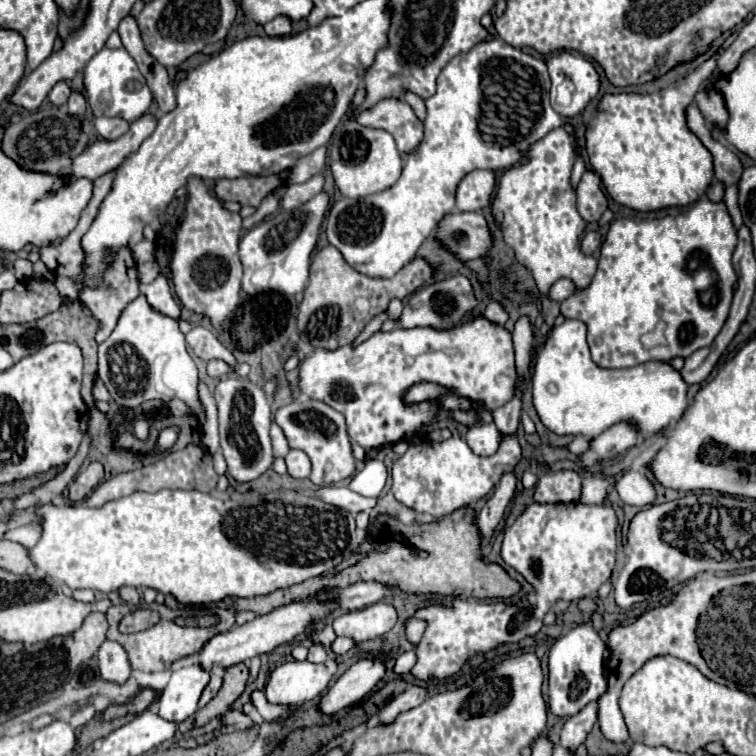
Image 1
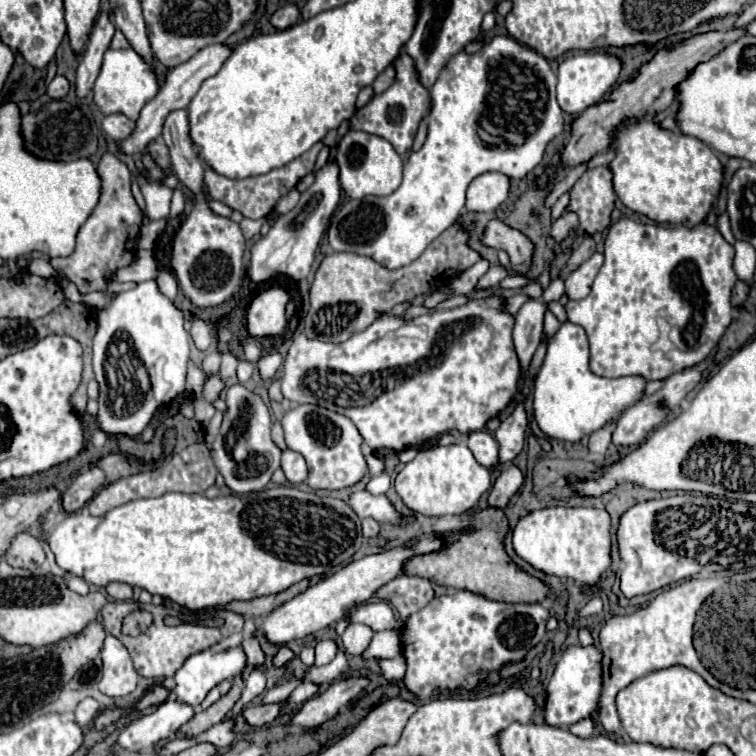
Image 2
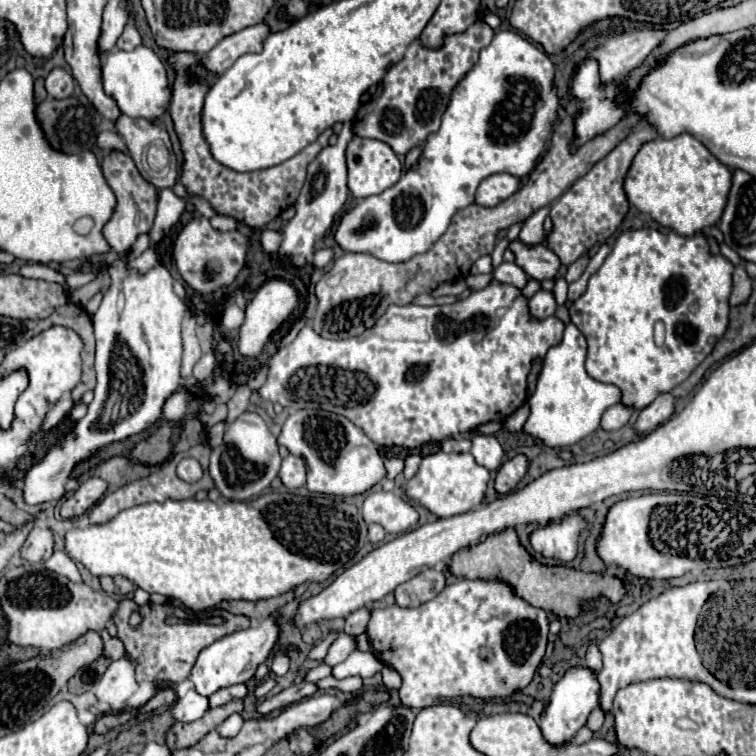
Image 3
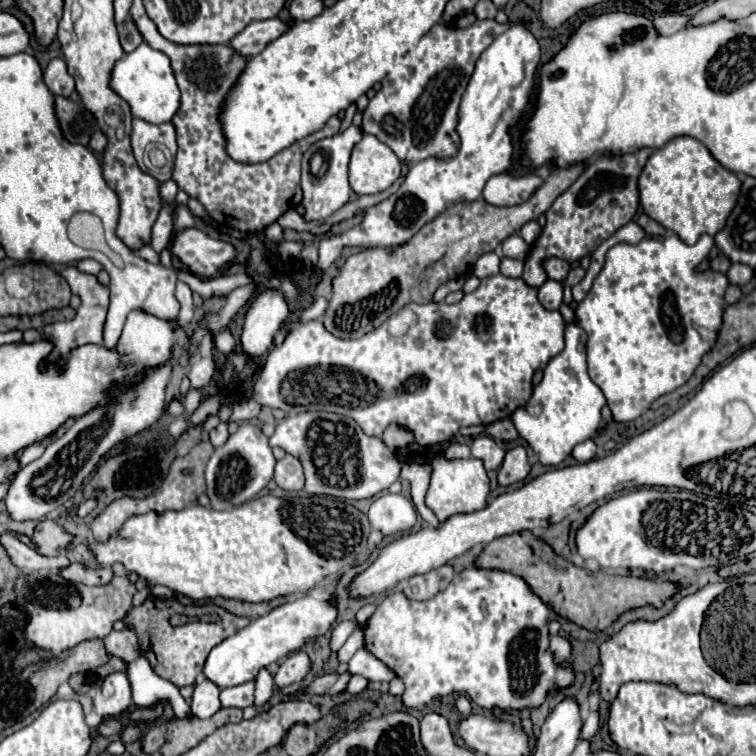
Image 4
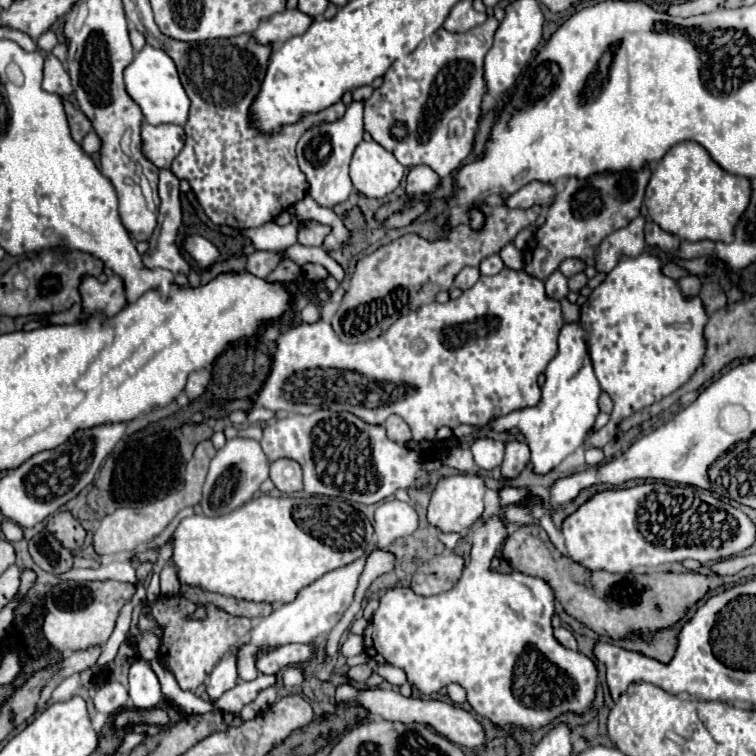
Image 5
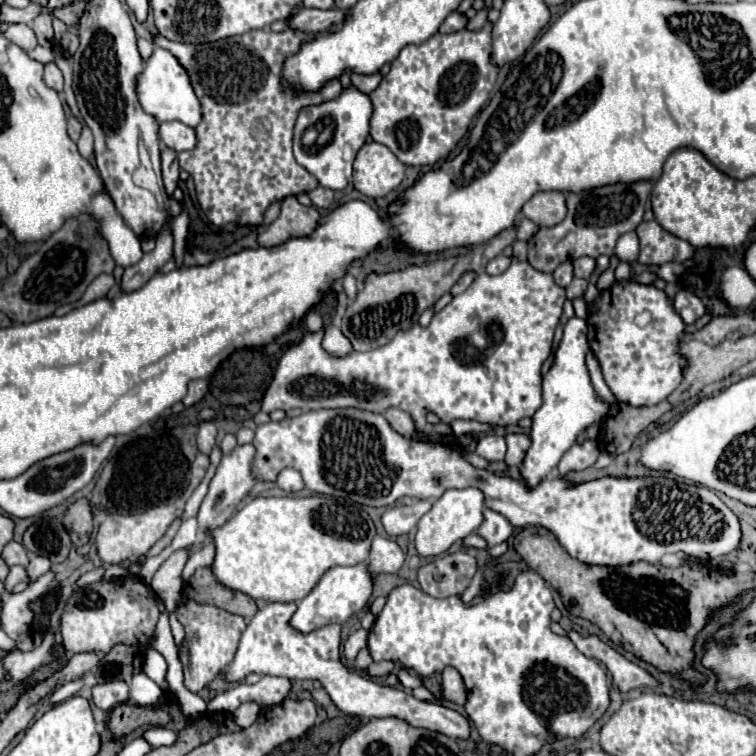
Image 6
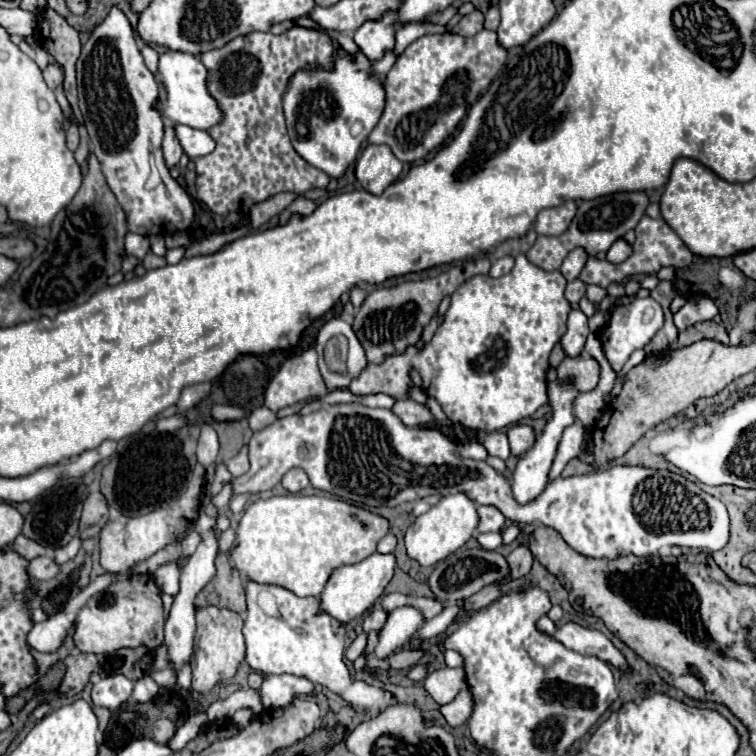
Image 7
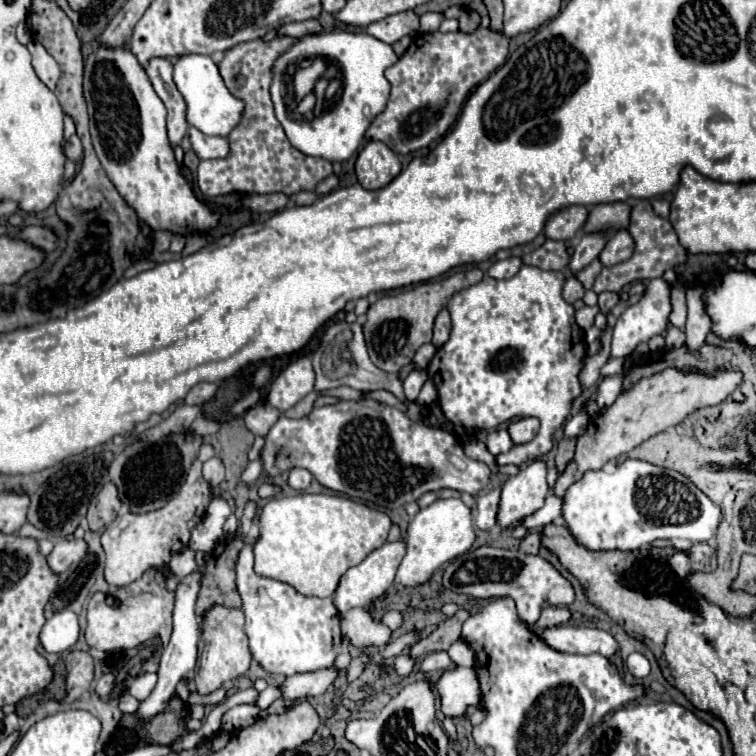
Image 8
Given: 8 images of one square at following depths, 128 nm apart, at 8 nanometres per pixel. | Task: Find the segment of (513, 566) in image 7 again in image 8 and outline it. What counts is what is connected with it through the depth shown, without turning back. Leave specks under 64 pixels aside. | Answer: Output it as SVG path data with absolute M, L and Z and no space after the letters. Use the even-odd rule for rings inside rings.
M532 530L532 532L528 532L526 534L526 538L522 540L522 544L520 544L520 548L526 552L526 554L536 554L538 550L540 550L540 540L542 540L542 536L540 536L540 530Z

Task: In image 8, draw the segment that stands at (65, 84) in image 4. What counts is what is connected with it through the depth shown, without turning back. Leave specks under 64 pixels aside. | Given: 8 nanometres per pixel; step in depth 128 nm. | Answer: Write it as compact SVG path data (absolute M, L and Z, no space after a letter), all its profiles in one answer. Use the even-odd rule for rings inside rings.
M32 40L28 43L27 48L30 48L30 54L32 54L32 66L38 74L38 78L50 88L54 90L56 88L56 82L60 78L60 68L56 64L56 60L42 48L42 44L36 40Z

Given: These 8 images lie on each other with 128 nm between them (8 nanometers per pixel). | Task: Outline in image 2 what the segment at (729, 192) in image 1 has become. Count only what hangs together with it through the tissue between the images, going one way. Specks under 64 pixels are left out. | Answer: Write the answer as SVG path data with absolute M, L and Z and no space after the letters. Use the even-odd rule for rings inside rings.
M727 212L720 215L717 221L717 226L724 239L733 246L736 240L730 228L730 221Z

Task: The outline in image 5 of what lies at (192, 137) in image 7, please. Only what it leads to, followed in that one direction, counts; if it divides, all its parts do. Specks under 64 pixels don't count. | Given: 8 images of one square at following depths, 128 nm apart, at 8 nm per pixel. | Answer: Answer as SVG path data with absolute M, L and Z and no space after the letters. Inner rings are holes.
M146 124L142 126L144 156L158 168L168 168L170 162L184 148L184 128L176 124Z

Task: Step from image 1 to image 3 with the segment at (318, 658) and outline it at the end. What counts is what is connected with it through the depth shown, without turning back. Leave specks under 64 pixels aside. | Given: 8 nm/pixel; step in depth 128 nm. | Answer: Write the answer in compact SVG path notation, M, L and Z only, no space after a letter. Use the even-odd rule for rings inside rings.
M342 632L342 634L338 636L338 640L330 646L330 650L328 650L324 662L330 664L330 666L336 666L336 664L344 662L354 650L356 650L356 638Z

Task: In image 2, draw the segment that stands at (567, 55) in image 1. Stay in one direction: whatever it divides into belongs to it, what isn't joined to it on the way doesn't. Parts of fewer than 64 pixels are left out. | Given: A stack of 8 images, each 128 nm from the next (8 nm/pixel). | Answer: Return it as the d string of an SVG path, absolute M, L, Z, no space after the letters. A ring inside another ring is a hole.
M594 50L566 58L558 68L558 104L568 114L580 114L590 104L598 102L622 72L622 58L614 52Z

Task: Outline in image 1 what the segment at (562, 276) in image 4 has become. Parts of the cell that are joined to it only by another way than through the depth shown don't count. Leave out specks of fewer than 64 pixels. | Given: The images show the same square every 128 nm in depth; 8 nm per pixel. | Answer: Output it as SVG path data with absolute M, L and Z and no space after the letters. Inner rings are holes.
M452 212L444 216L436 236L462 260L478 258L494 244L490 226L478 212Z

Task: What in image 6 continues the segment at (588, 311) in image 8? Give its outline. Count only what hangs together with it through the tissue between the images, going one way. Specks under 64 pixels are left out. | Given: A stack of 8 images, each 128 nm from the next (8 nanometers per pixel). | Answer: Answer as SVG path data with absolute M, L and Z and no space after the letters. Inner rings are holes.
M570 318L564 324L564 336L556 350L556 362L550 368L550 372L544 376L542 382L542 408L532 416L532 446L530 452L526 452L526 458L522 462L520 474L528 488L536 488L550 470L554 470L562 458L562 454L576 442L576 436L588 428L590 424L602 420L610 409L610 404L596 400L588 368L584 362L584 356L588 352L588 324L580 318Z

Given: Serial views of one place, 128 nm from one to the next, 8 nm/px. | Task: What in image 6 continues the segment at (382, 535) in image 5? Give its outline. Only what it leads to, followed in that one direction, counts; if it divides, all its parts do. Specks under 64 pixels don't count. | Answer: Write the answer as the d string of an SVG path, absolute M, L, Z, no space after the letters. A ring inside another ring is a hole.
M416 500L414 506L396 506L396 508L390 508L382 514L382 524L390 536L392 534L406 534L416 526L416 522L430 508L432 508L430 500Z

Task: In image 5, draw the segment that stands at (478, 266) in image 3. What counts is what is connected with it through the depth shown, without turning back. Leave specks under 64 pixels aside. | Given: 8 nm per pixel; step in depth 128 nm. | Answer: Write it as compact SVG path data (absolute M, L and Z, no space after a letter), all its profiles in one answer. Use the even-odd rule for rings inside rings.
M498 254L486 258L486 260L480 264L480 272L486 274L486 276L494 276L494 274L498 274L502 268L504 268L504 262L502 262L502 258L500 258Z

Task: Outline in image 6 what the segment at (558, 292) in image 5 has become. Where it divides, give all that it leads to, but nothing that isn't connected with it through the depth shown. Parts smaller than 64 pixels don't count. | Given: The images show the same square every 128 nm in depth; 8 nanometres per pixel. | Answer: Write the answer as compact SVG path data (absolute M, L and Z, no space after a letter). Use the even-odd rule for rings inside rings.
M572 260L562 262L562 264L554 270L554 280L556 280L556 284L560 284L560 286L564 286L564 288L572 282L572 278L574 278L574 272L572 272Z

